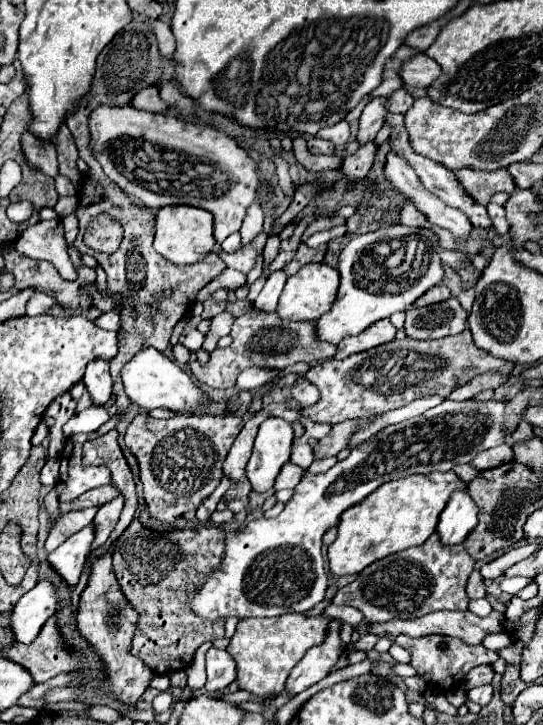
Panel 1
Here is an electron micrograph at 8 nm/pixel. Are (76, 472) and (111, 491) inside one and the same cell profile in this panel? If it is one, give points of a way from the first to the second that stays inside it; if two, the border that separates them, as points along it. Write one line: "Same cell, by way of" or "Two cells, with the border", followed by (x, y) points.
Two cells, with the border (60, 503), (72, 502), (81, 494), (93, 488), (112, 483)

